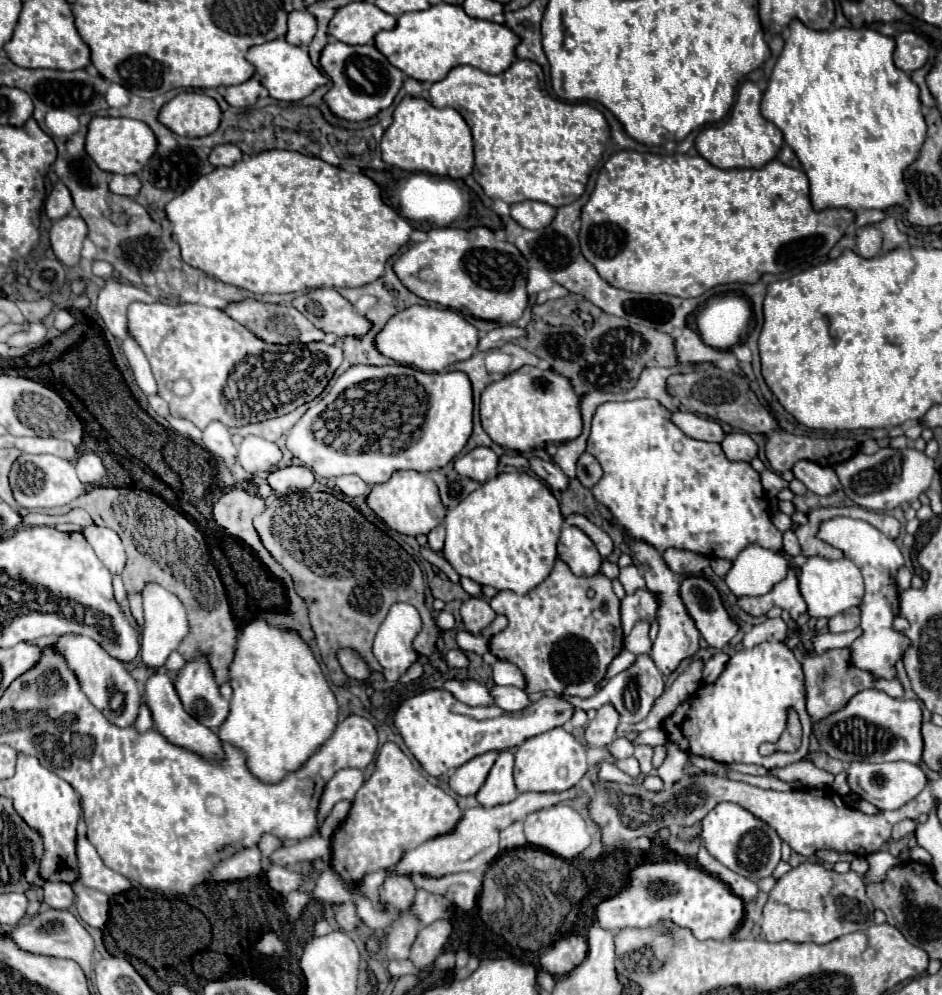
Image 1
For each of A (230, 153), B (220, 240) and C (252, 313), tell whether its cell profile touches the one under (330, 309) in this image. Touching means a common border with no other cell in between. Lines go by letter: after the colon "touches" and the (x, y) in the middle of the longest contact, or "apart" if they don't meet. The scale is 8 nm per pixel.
A: apart
B: touches (326, 287)
C: touches (311, 320)

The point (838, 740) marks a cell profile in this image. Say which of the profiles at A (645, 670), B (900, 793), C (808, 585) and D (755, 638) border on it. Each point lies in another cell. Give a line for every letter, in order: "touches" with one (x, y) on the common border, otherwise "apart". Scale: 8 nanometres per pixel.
A: apart
B: touches (884, 761)
C: apart
D: apart

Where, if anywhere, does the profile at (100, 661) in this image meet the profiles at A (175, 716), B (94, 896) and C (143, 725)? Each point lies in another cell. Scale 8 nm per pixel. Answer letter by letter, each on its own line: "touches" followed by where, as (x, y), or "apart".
A: touches (142, 693)
B: apart
C: touches (137, 714)

